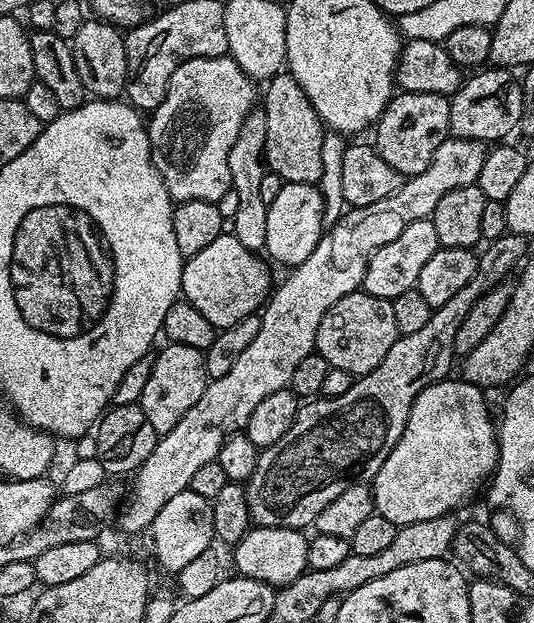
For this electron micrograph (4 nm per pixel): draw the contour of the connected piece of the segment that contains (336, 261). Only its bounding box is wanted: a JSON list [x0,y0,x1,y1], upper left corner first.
[118,136,487,534]

